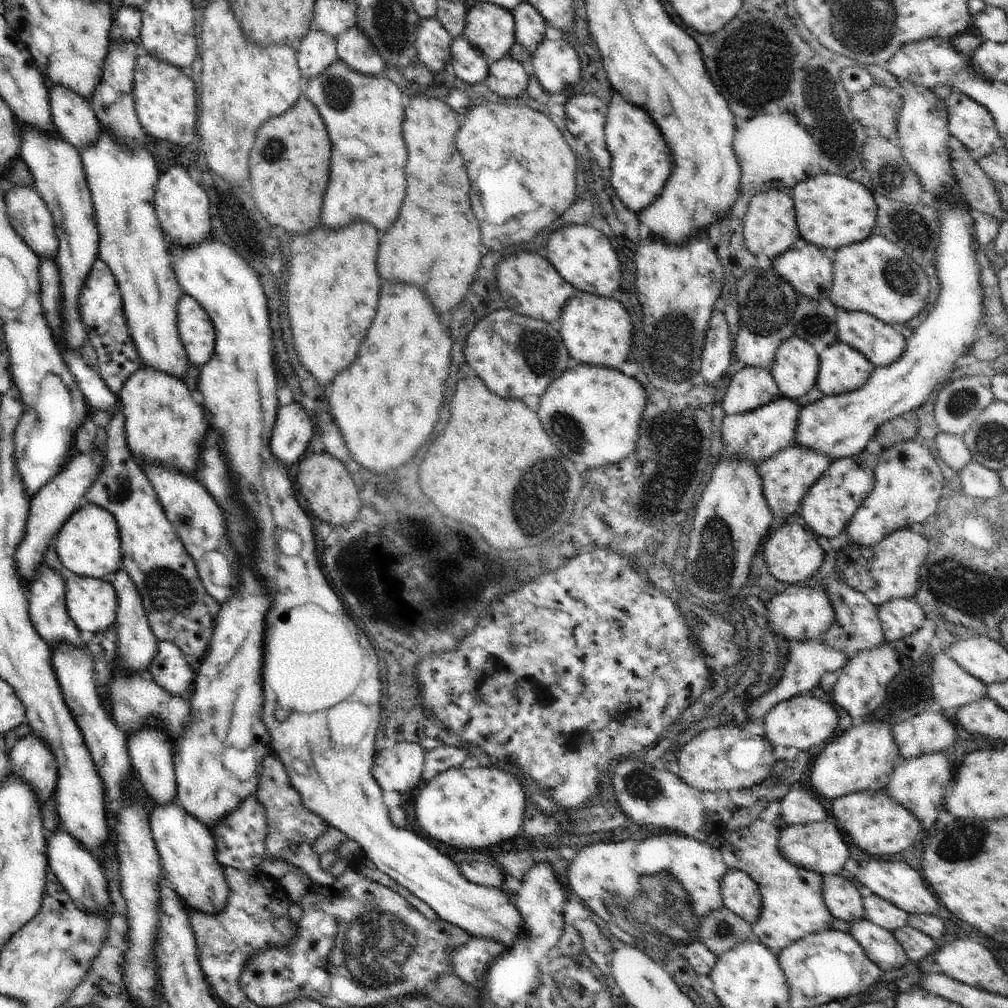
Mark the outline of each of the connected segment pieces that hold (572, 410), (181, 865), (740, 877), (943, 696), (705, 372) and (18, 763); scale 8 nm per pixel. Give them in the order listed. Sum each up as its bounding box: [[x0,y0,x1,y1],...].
[[538,363,648,468],[150,802,230,916],[720,870,762,924],[932,653,987,710],[700,310,734,384],[9,733,56,802]]

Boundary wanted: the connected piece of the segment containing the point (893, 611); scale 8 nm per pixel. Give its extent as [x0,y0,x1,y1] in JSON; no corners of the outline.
[878,599,926,642]

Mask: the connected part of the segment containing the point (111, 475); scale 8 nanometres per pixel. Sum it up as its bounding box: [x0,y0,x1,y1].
[84,402,220,656]

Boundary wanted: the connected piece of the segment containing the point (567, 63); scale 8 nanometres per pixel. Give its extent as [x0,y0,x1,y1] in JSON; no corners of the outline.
[531,37,580,94]

